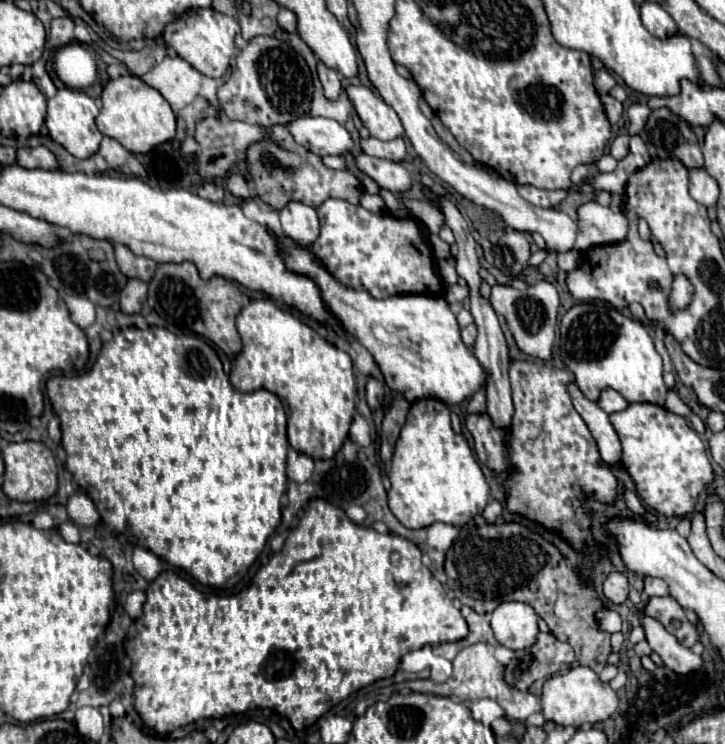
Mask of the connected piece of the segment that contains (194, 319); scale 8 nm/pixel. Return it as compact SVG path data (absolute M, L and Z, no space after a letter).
M191 262L159 264L153 280L149 282L149 306L163 320L167 320L169 326L211 340L229 358L235 358L241 352L241 340L235 328L235 318L243 308L243 294L231 280L225 280L221 276L203 280L195 264Z

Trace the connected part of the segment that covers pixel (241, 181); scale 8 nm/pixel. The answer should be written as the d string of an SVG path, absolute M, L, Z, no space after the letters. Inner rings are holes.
M231 174L231 176L229 176L227 188L229 188L229 192L231 192L233 196L237 196L237 198L241 198L241 200L247 200L247 198L251 196L249 186L247 186L247 180L245 180L243 176L239 176L239 174Z

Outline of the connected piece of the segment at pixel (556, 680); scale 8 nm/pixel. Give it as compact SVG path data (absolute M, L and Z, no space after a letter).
M569 668L563 674L555 674L545 680L543 684L543 694L541 694L541 706L543 706L543 716L545 720L551 720L561 726L575 726L579 728L581 724L589 722L603 722L607 720L615 710L617 710L617 694L615 690L601 682L599 676L591 668Z

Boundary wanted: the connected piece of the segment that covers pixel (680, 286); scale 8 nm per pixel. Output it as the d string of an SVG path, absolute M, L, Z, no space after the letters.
M677 276L675 282L673 282L671 298L669 298L671 306L673 306L675 310L681 310L681 308L685 308L685 306L689 304L691 296L693 296L693 286L689 284L689 280L687 280L685 276Z

